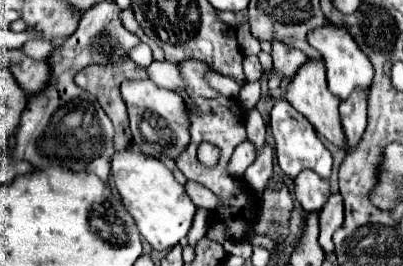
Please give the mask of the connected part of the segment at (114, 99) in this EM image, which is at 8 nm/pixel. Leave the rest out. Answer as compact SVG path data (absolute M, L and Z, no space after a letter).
M125 59L123 63L89 65L89 67L85 67L81 73L75 75L75 83L77 83L79 87L83 87L85 91L93 93L93 95L99 99L99 103L101 103L103 111L107 113L107 117L113 121L115 133L117 133L117 135L115 135L115 149L117 149L117 151L127 149L127 145L131 143L131 137L129 137L129 117L127 117L127 107L125 107L125 101L121 99L121 93L119 93L119 85L121 85L123 81L127 81L127 79L147 79L145 67L139 67L139 65L135 65L131 59Z

